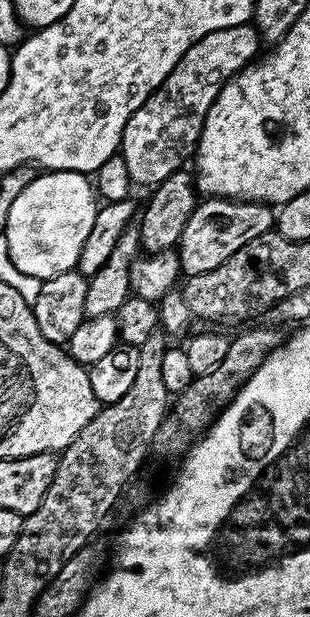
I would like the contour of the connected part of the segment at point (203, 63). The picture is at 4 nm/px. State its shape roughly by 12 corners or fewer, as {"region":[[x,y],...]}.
{"region":[[252,23],[199,38],[131,114],[119,155],[156,186],[262,51]]}

